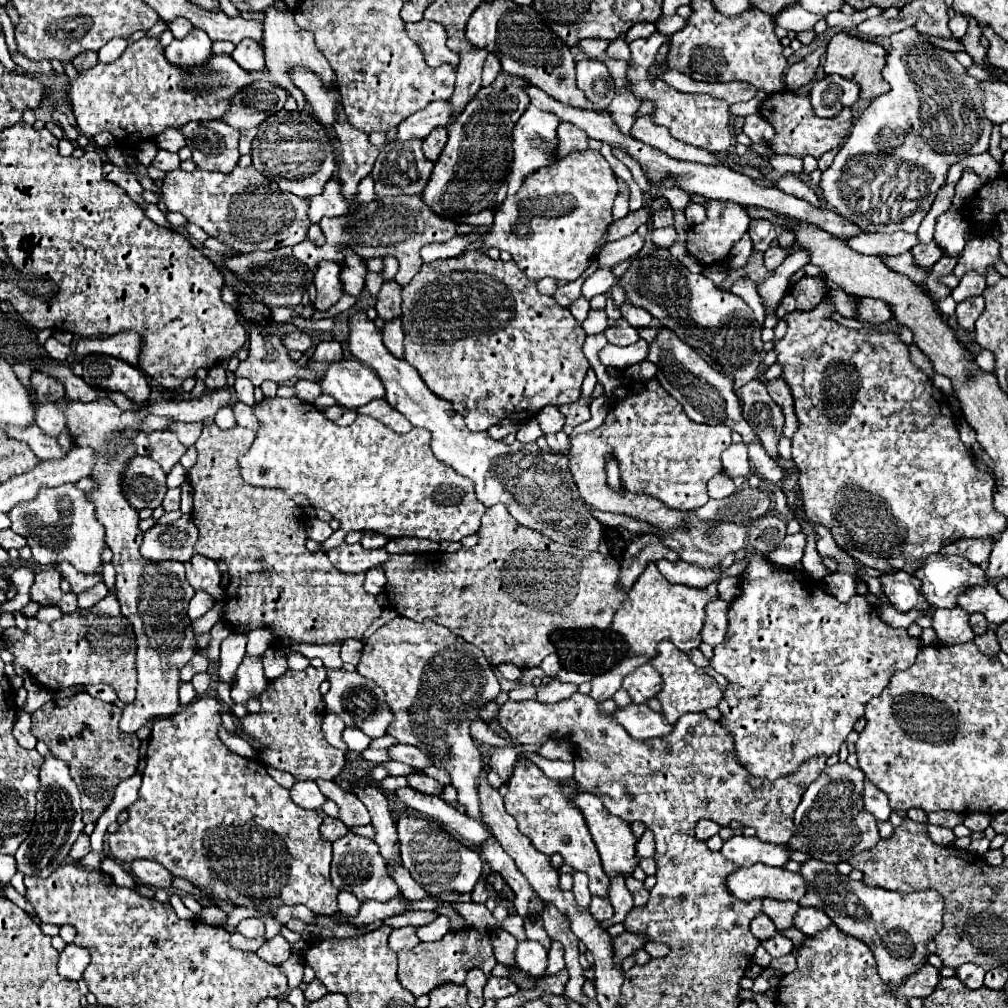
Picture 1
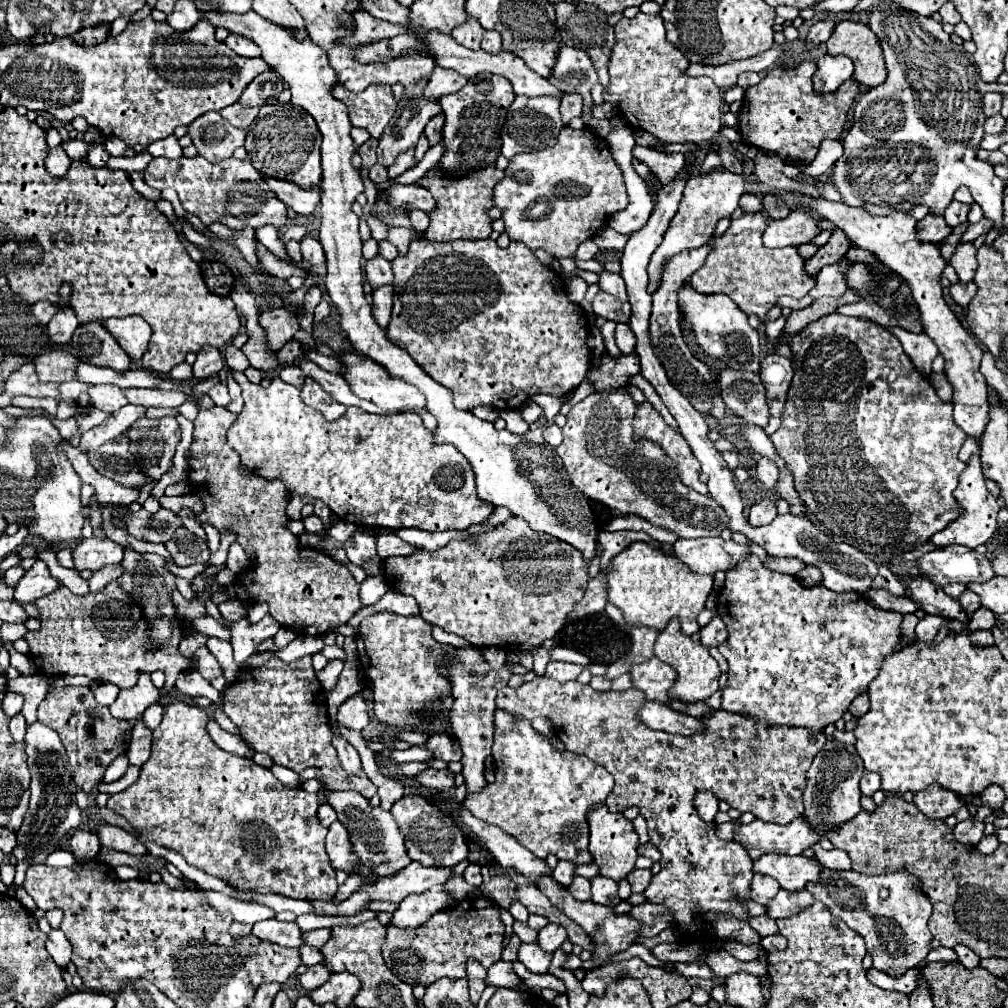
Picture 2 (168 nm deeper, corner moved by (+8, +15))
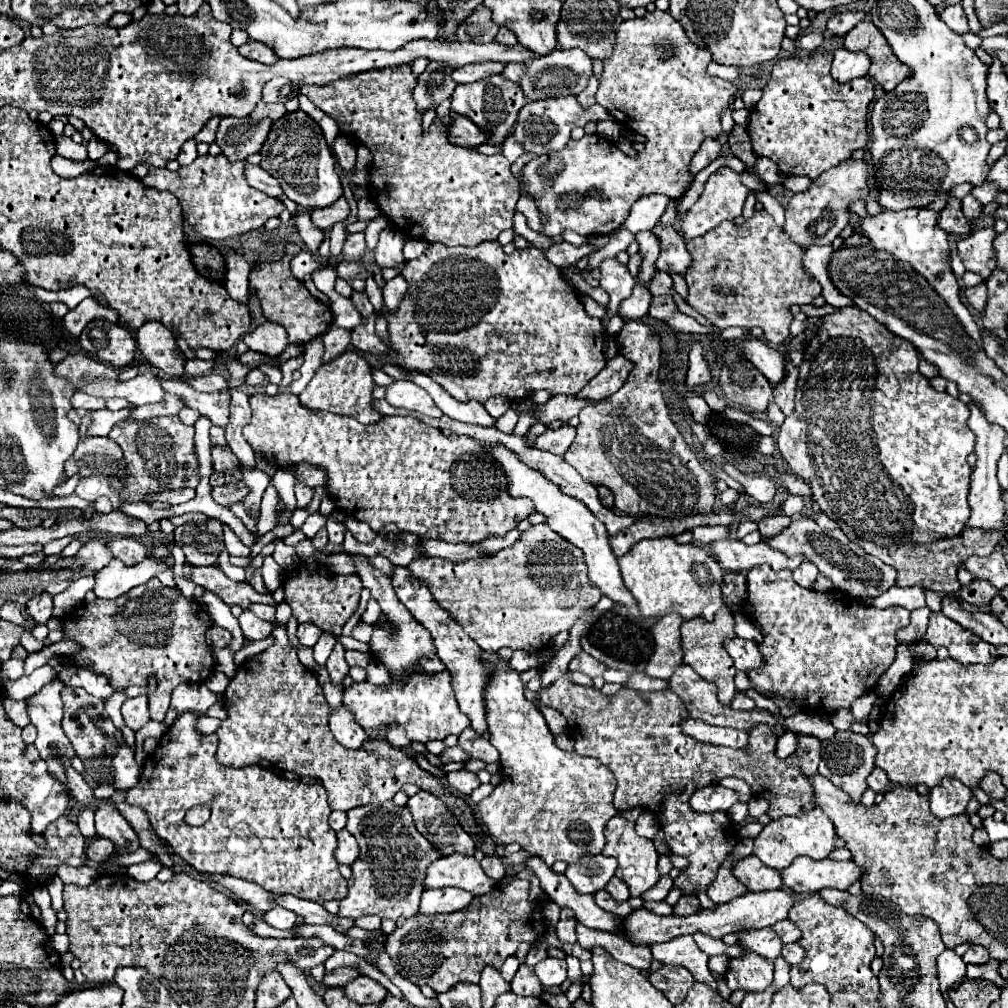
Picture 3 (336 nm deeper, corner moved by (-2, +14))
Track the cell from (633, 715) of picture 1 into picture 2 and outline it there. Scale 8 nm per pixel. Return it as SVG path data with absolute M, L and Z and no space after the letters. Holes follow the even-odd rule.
M654 700L644 702L644 708L640 708L640 720L648 728L664 730L664 732L670 732L670 734L688 736L688 734L702 732L702 724L696 718L682 714L682 712L676 712L670 706L654 702Z

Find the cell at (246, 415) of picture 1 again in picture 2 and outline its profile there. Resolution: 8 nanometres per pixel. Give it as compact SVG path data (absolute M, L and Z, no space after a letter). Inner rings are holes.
M216 384L210 392L208 392L208 396L214 400L214 404L218 404L218 406L228 406L230 404L230 394L228 394L228 388L226 388L226 384Z

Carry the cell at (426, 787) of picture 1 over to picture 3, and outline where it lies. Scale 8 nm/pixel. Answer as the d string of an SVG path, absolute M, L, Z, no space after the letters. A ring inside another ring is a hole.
M464 769L448 773L446 779L462 795L470 795L480 785L480 779L476 777L476 773L470 773L470 771L464 771Z

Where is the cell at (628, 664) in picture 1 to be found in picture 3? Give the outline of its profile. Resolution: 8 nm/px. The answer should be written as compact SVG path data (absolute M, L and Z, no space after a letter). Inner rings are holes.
M678 613L664 615L658 625L652 629L656 649L654 655L648 661L646 675L658 677L658 679L670 679L672 669L682 665L682 645L680 645L680 625L684 619L678 617Z

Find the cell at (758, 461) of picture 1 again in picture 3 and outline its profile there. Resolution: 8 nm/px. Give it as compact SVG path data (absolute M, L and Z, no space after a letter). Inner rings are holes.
M784 473L784 475L782 475L782 483L784 483L784 487L786 487L792 495L800 495L800 497L812 499L812 489L810 489L810 485L808 485L806 481L802 481L802 479L798 479L798 477L790 475L790 473Z

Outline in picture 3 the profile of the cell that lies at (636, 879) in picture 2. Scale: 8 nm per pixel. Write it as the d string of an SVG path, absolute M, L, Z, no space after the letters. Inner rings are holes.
M664 875L664 877L660 877L660 881L658 881L652 889L648 889L648 891L642 895L642 899L644 899L644 901L664 901L672 887L674 887L672 877L670 877L670 875Z

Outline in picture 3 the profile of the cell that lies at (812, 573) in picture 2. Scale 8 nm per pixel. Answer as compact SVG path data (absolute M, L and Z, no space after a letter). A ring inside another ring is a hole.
M806 561L794 571L794 581L802 587L812 587L812 583L816 581L816 575L818 575L818 569L810 561Z

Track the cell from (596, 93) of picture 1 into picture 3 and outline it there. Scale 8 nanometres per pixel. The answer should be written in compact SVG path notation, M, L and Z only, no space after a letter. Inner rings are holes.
M556 49L546 57L536 57L530 63L526 63L526 77L522 77L520 87L528 101L578 95L586 87L588 75L592 75L592 61L582 49L570 49L570 51Z

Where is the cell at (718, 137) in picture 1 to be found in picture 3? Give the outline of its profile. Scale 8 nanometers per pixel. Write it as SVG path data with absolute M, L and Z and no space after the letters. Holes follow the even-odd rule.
M656 9L654 13L646 13L644 19L624 21L616 29L612 55L604 59L604 71L600 77L596 101L606 107L618 123L624 123L624 127L644 137L644 151L638 153L638 159L628 157L608 139L600 135L584 135L578 141L568 141L562 151L544 153L538 159L530 161L524 167L522 189L536 199L540 217L544 217L544 213L548 215L548 223L542 223L546 237L556 237L564 229L572 229L584 237L610 235L626 221L630 207L634 205L634 201L638 201L638 197L652 193L662 193L672 199L684 197L694 181L694 175L690 173L690 161L694 153L706 137L722 133L720 113L728 107L732 95L736 95L736 87L730 81L710 77L706 73L710 61L710 51L694 45L686 37L682 25L666 11Z

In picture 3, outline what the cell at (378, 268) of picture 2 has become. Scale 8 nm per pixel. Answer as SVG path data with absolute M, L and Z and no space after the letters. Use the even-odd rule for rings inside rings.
M386 227L380 233L380 241L374 249L376 253L376 263L378 267L398 267L404 263L404 255L402 255L402 247L404 247L404 237L402 231L398 231L396 227Z

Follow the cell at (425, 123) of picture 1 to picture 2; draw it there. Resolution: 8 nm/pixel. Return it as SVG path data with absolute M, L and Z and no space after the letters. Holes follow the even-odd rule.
M436 66L430 82L428 82L426 88L424 88L424 96L426 96L426 100L438 102L440 96L458 92L466 82L468 82L468 80L466 80L462 74L452 72L452 70L444 70L444 68Z

